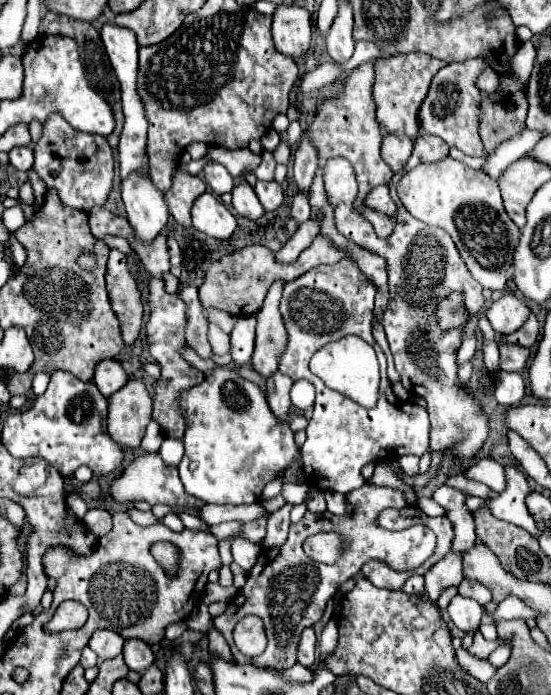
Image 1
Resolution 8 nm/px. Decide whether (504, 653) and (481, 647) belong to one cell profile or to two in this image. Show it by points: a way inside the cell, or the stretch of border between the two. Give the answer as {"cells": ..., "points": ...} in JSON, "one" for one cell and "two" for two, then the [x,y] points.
{"cells":"two","points":[[488,659],[489,655],[499,647],[500,642]]}

